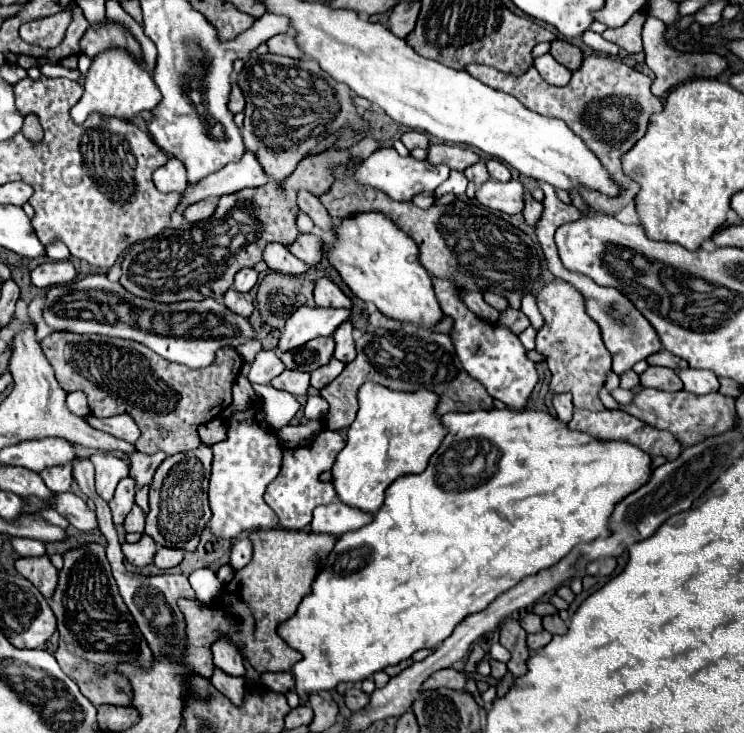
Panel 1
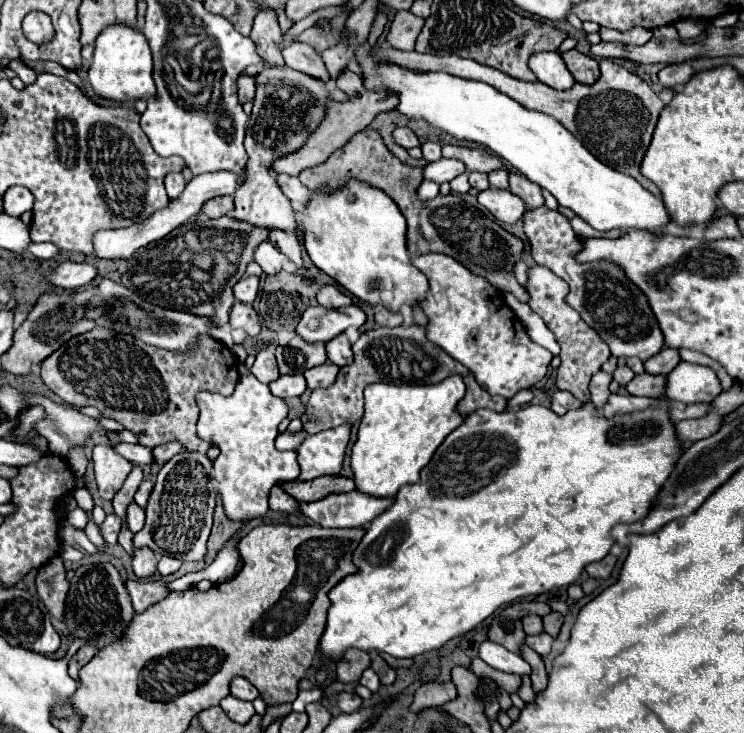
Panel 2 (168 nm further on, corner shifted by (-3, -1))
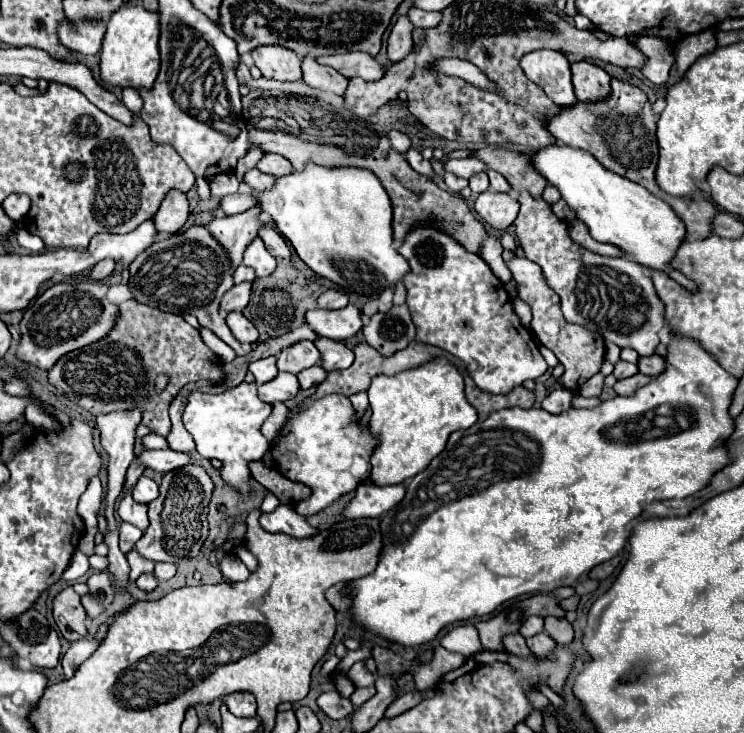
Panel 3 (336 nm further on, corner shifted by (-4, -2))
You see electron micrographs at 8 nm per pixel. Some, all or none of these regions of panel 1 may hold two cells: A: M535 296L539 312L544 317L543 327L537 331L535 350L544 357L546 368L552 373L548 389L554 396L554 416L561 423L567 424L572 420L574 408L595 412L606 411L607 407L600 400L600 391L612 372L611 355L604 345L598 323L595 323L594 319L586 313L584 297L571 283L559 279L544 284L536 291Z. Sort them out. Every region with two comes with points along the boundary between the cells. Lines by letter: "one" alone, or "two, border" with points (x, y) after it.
A: two, border (553, 395), (562, 392), (569, 393), (572, 396), (572, 405), (574, 407)

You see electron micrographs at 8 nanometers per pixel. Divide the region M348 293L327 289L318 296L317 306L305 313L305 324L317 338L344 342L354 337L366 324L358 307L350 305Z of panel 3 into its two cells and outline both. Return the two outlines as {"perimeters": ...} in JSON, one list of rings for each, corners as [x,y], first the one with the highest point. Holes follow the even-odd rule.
{"perimeters":[[[[327,289],[318,296],[317,306],[324,309],[343,309],[349,305],[348,293],[338,289]]],[[[354,305],[343,309],[324,309],[316,306],[305,313],[305,324],[317,338],[330,338],[344,342],[354,337],[366,324],[363,313]]]]}

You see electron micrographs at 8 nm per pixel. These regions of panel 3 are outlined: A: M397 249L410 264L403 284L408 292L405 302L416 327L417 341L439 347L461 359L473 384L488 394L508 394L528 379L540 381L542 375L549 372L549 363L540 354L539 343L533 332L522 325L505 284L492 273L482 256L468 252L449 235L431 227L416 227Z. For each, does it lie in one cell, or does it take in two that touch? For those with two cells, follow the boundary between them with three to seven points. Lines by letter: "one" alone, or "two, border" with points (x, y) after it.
A: one

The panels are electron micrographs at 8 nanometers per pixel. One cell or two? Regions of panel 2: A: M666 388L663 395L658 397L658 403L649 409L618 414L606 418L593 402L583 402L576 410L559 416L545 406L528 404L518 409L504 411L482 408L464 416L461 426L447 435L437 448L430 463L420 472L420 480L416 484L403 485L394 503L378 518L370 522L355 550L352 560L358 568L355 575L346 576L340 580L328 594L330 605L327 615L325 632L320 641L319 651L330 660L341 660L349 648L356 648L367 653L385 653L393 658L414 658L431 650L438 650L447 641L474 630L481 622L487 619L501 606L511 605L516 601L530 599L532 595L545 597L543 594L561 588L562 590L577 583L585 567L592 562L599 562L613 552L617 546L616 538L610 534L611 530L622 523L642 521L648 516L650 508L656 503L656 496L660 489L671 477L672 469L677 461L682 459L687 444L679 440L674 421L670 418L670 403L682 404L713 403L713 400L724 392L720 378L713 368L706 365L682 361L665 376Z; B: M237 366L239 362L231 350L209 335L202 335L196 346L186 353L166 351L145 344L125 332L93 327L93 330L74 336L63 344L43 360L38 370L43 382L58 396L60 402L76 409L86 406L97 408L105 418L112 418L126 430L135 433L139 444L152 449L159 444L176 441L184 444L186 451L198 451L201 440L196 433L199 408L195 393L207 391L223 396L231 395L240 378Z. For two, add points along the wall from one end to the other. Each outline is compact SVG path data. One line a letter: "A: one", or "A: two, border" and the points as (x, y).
A: one
B: one

